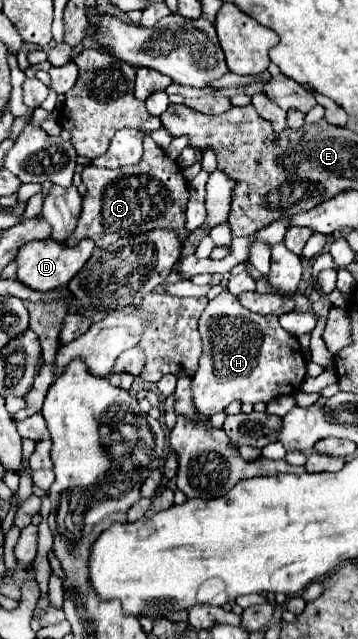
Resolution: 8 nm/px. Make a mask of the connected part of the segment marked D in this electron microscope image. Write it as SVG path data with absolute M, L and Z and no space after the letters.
M54 239L30 241L18 251L18 257L16 257L18 273L16 273L16 277L18 277L18 281L22 279L24 285L28 285L28 287L32 287L36 291L58 289L58 287L66 285L84 267L84 263L90 259L94 247L96 245L94 245L92 239L82 239L74 247L66 247L64 243L54 243Z

